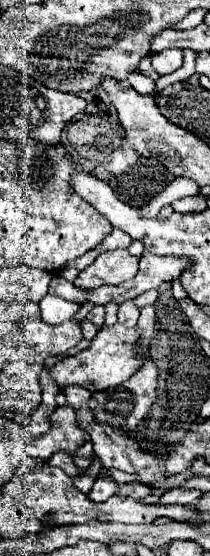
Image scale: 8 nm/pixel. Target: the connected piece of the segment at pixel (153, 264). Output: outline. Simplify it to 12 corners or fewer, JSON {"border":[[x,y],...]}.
{"border":[[143,253],[139,273],[115,287],[89,291],[87,301],[123,303],[163,281],[175,281],[185,261]]}

